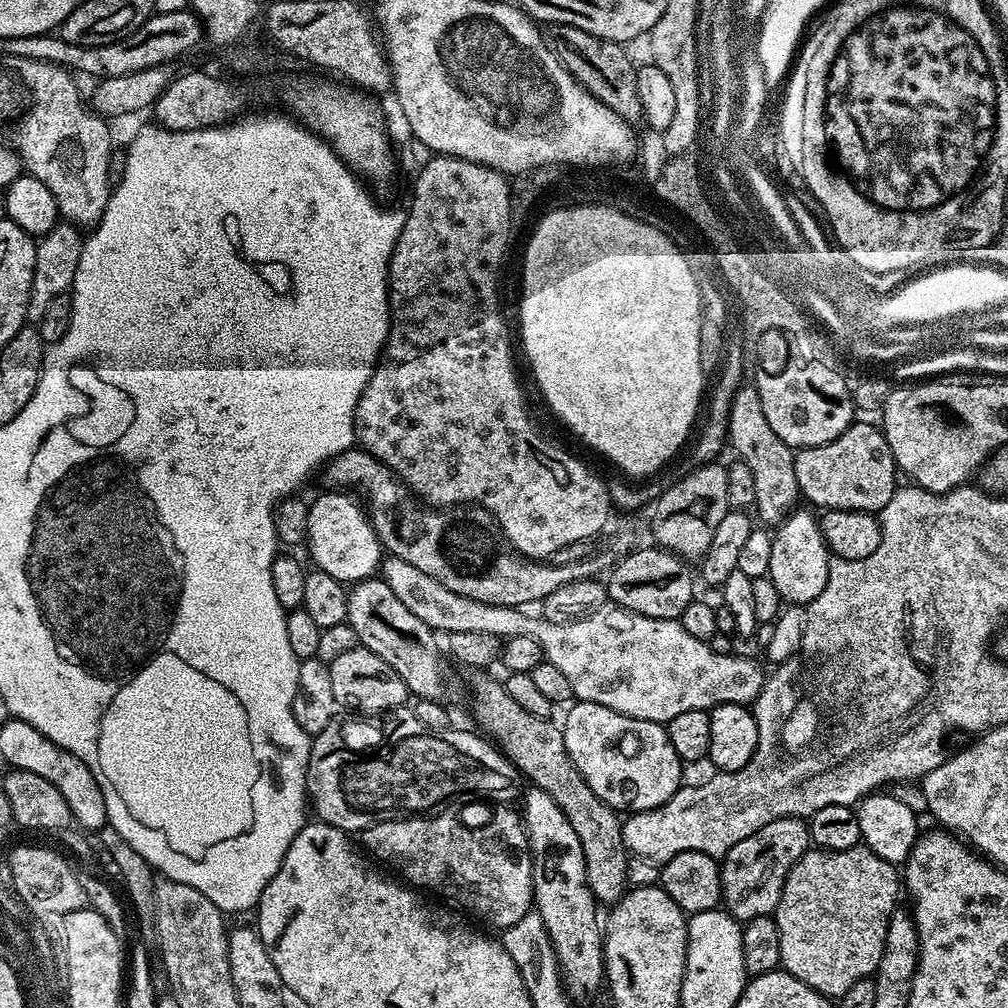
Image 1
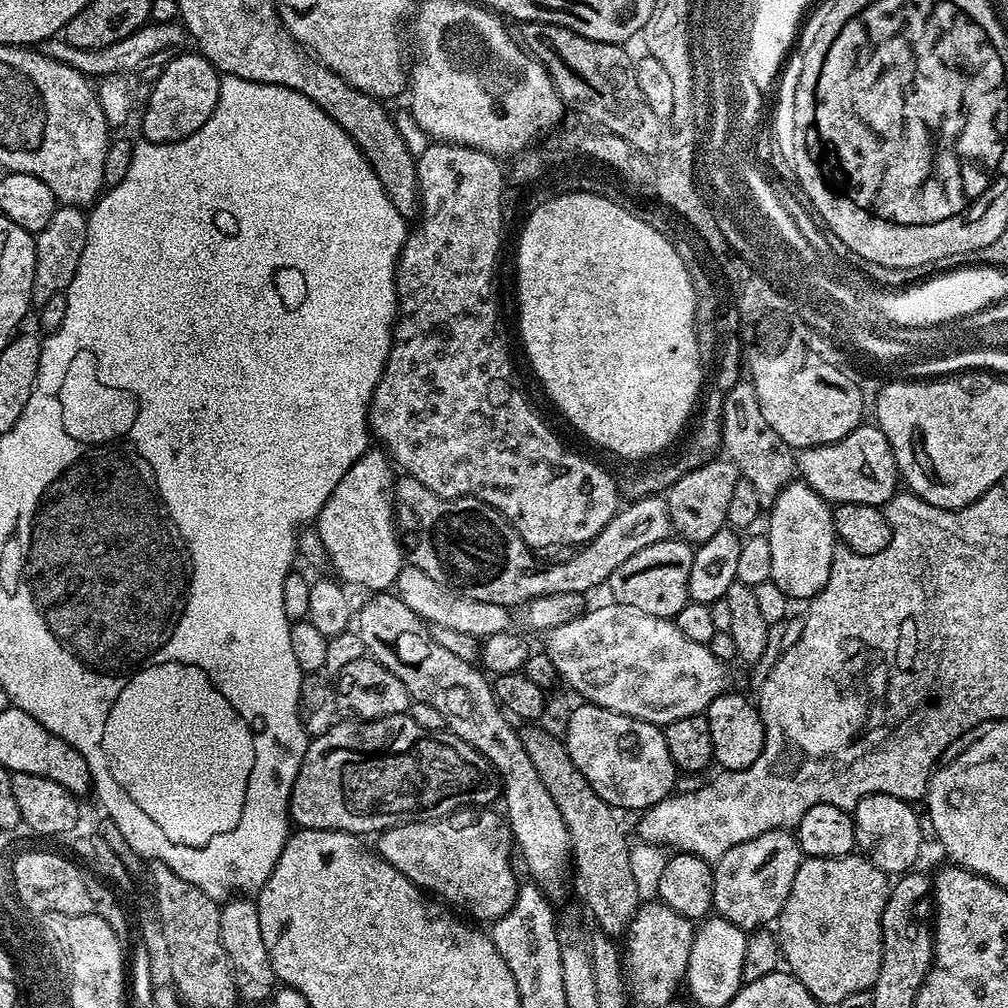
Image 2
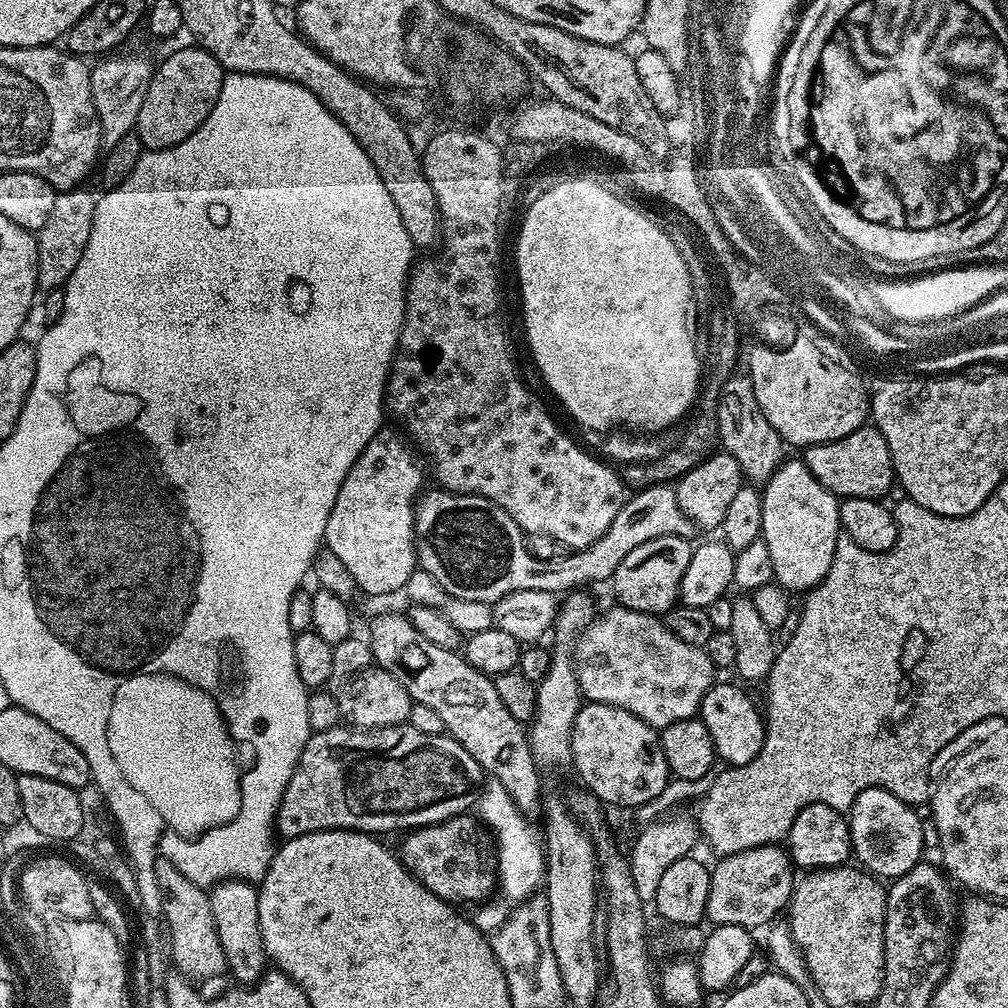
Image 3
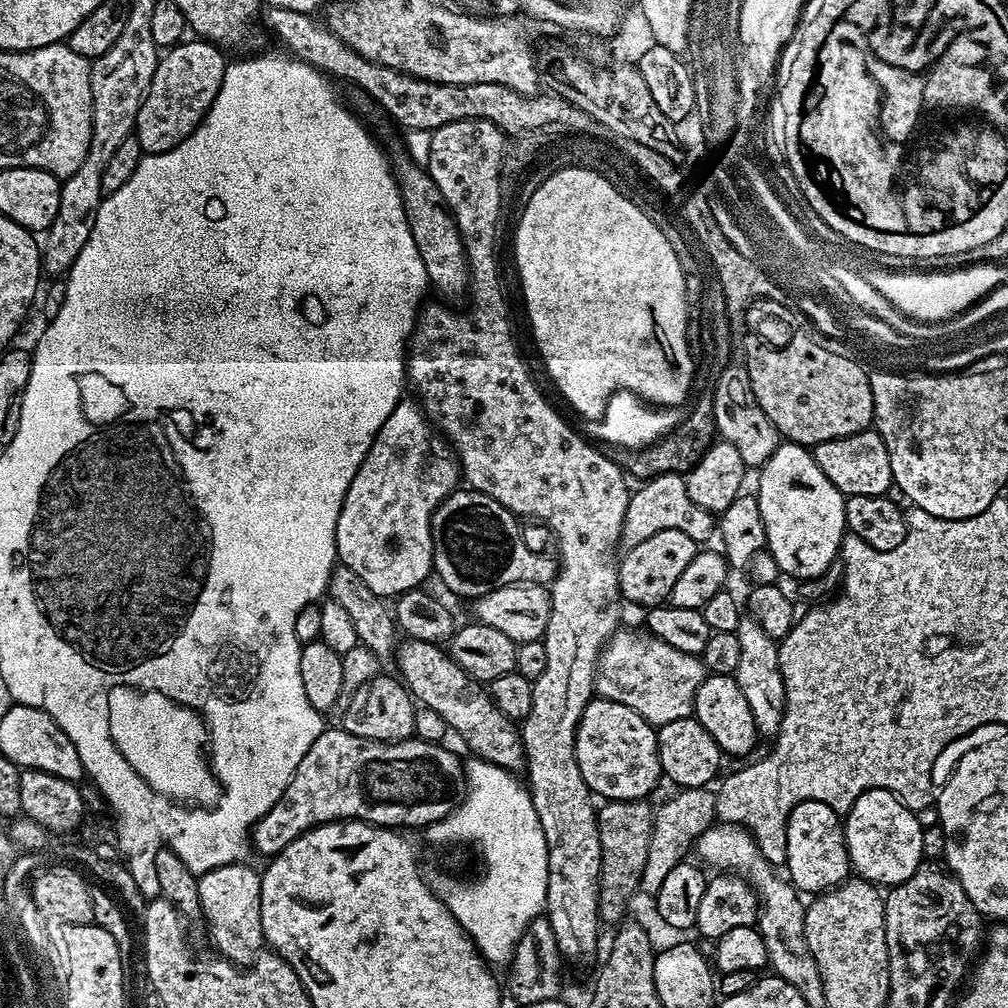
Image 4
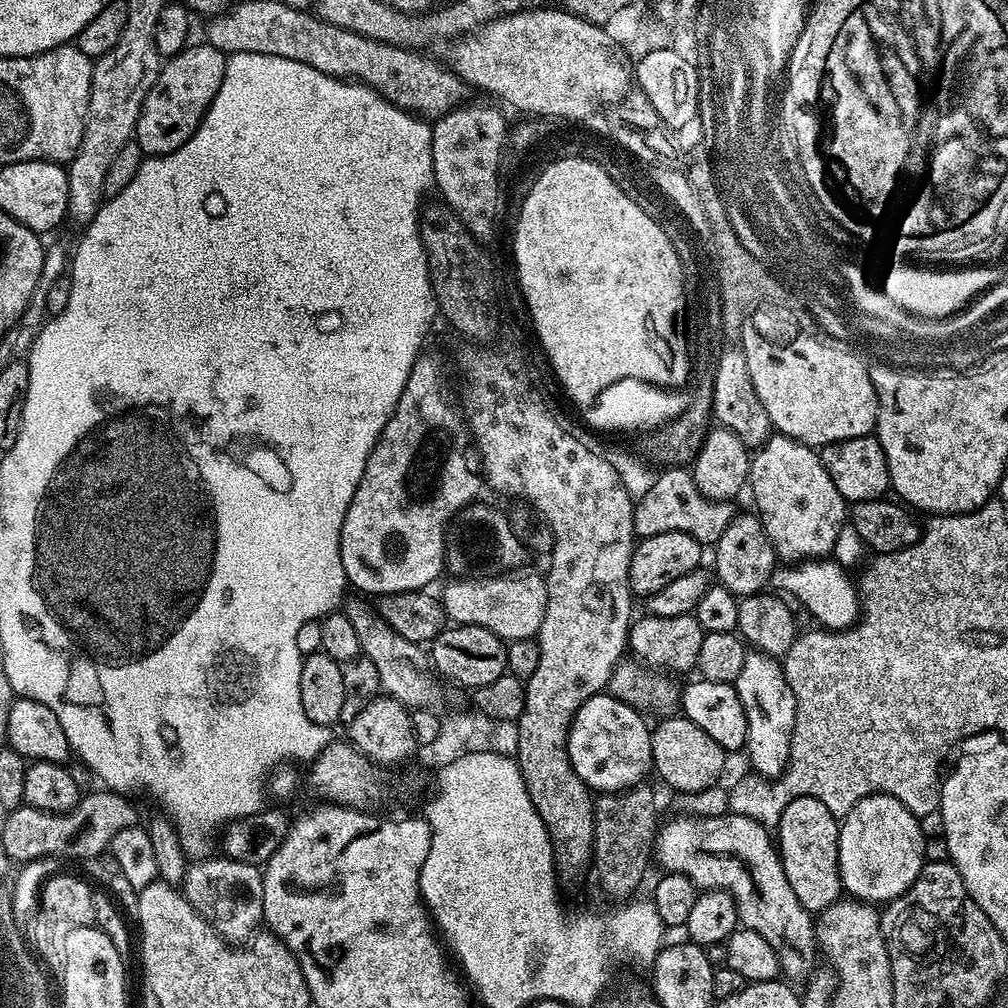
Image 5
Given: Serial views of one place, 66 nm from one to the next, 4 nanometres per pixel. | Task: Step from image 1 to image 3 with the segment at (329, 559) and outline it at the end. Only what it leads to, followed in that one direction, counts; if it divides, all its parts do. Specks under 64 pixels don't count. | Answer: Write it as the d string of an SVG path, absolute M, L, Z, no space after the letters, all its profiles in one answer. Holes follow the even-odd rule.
M377 432L366 450L362 450L354 466L350 466L350 474L346 474L342 490L338 490L338 498L334 498L334 510L330 510L330 522L326 522L324 531L324 544L334 554L338 554L342 566L354 574L357 589L361 593L369 592L372 596L388 596L399 588L401 591L407 585L410 574L418 568L416 501L422 492L420 483L424 480L424 472L416 461L417 453L413 445L397 432Z

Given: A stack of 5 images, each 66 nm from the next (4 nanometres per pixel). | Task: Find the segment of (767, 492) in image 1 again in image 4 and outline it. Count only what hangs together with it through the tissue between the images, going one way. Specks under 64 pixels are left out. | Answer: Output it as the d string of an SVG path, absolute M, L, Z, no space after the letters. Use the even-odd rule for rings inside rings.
M735 364L727 366L716 380L714 389L716 390L714 394L712 393L710 405L715 410L719 439L723 443L734 446L734 450L738 450L745 469L759 470L770 458L770 454L774 454L776 447L782 443L782 437L774 422L766 418L765 411L758 404L753 386L750 384L747 367L735 366Z

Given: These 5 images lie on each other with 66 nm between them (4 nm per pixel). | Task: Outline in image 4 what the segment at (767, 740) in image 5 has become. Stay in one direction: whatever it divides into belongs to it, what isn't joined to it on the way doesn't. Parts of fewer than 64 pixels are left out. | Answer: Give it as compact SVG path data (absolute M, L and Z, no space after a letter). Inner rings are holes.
M750 618L741 619L735 632L739 643L738 666L734 673L738 686L742 686L742 694L746 694L746 702L750 702L750 714L754 714L757 733L761 737L775 737L780 730L784 717L784 683L780 669L780 649L777 641L772 640L758 622Z

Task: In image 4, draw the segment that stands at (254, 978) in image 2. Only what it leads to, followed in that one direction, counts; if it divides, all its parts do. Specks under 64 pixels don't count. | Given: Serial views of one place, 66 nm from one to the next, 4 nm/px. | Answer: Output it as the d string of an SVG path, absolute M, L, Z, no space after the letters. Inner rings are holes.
M251 863L227 864L218 870L199 873L198 902L200 916L208 923L212 944L223 959L237 966L253 964L265 951L262 934L262 886L261 873L251 868Z

